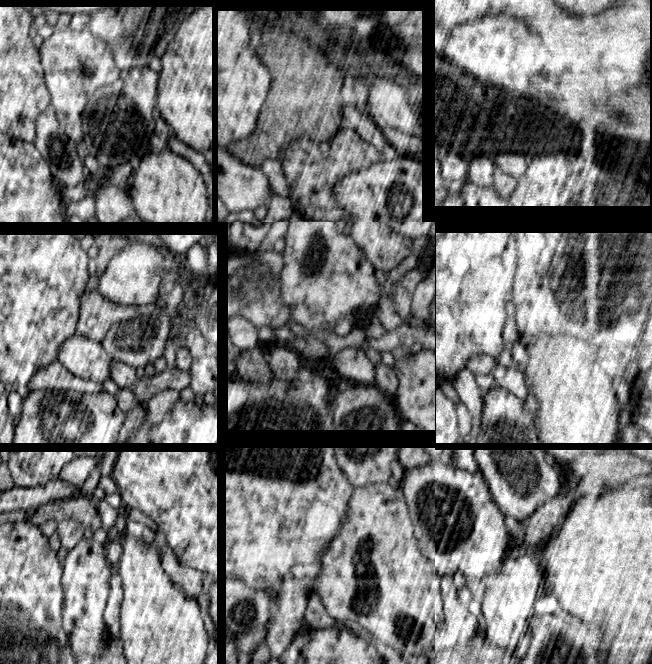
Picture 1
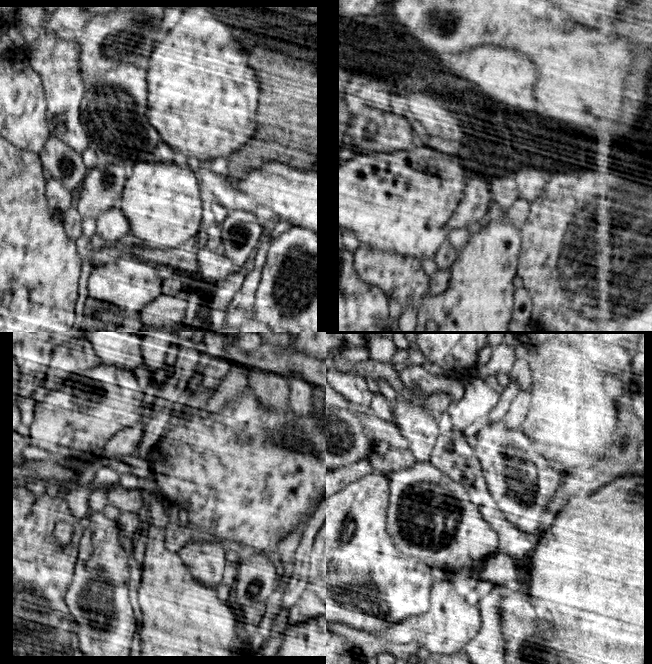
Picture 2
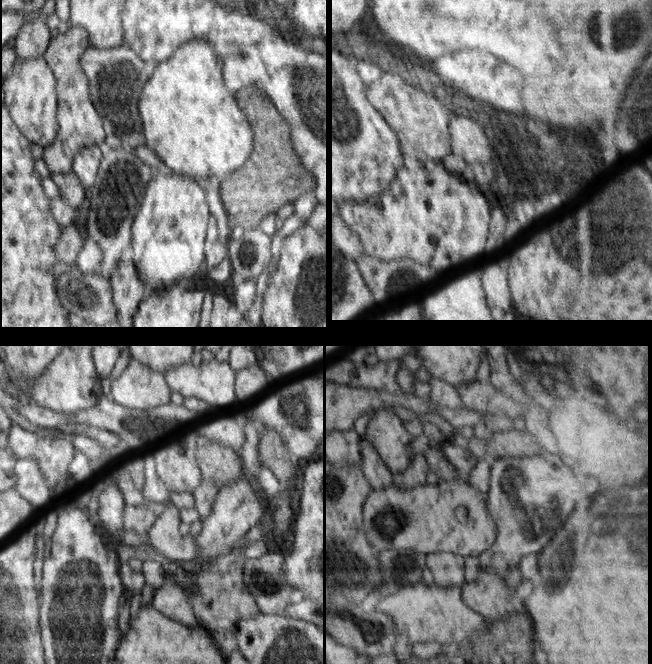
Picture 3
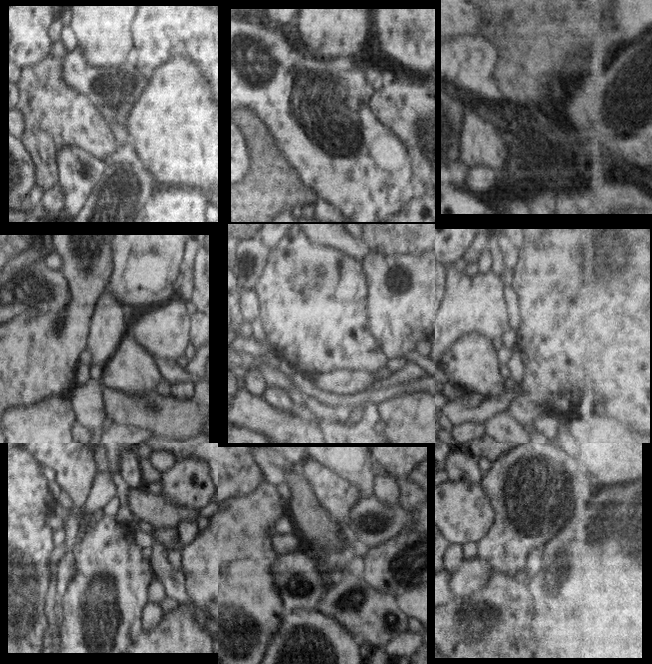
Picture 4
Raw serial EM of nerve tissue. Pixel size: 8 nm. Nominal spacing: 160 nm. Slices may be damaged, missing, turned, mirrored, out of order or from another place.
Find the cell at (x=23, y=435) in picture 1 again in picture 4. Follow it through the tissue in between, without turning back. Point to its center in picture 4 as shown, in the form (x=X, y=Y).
(x=120, y=440)

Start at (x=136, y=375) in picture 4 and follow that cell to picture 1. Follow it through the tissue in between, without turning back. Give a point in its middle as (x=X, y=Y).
(x=87, y=359)

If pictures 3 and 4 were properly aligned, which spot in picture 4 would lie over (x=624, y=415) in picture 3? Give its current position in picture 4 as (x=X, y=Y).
(x=631, y=418)

